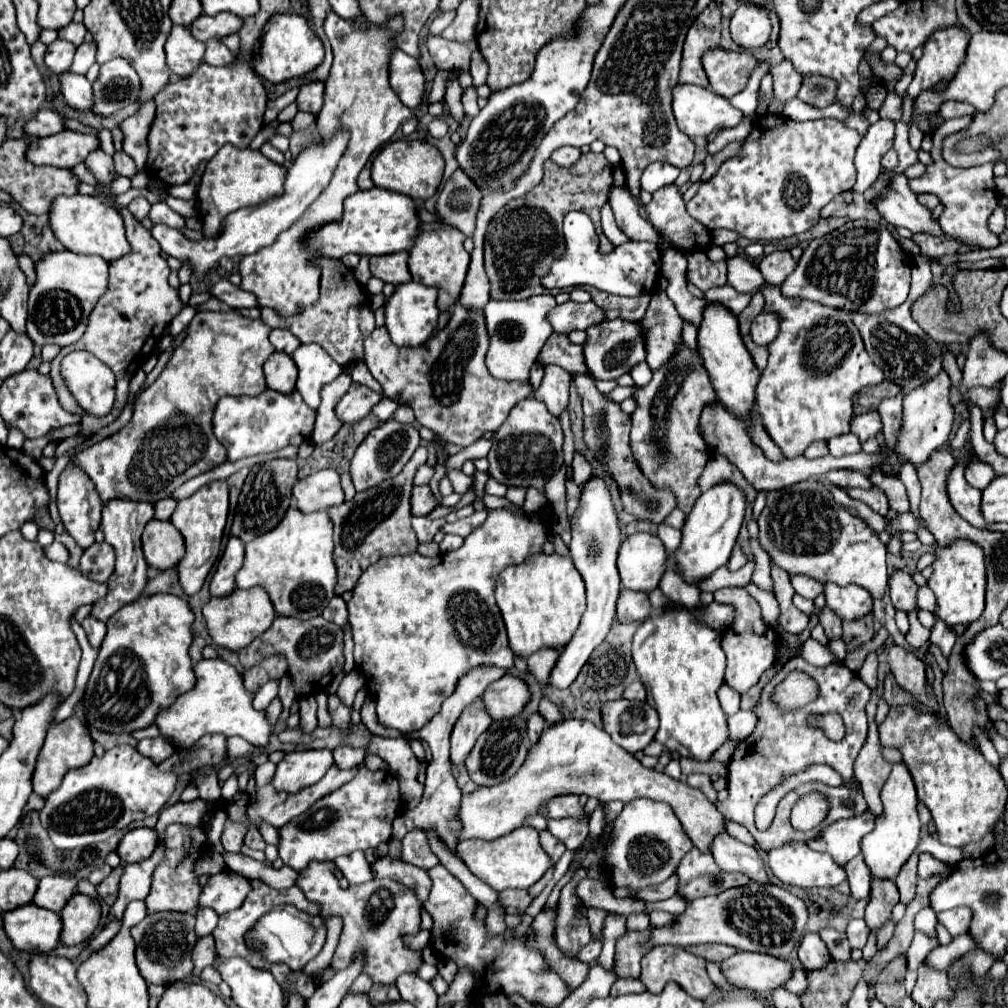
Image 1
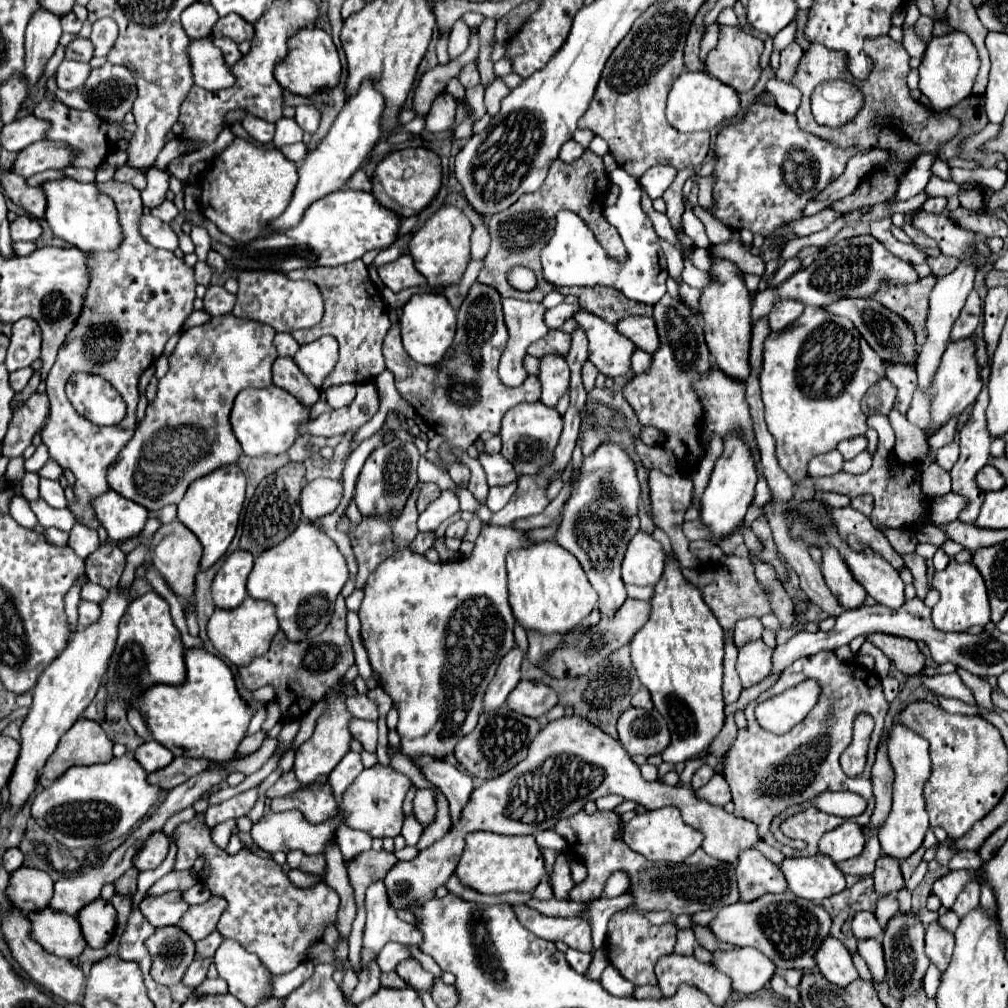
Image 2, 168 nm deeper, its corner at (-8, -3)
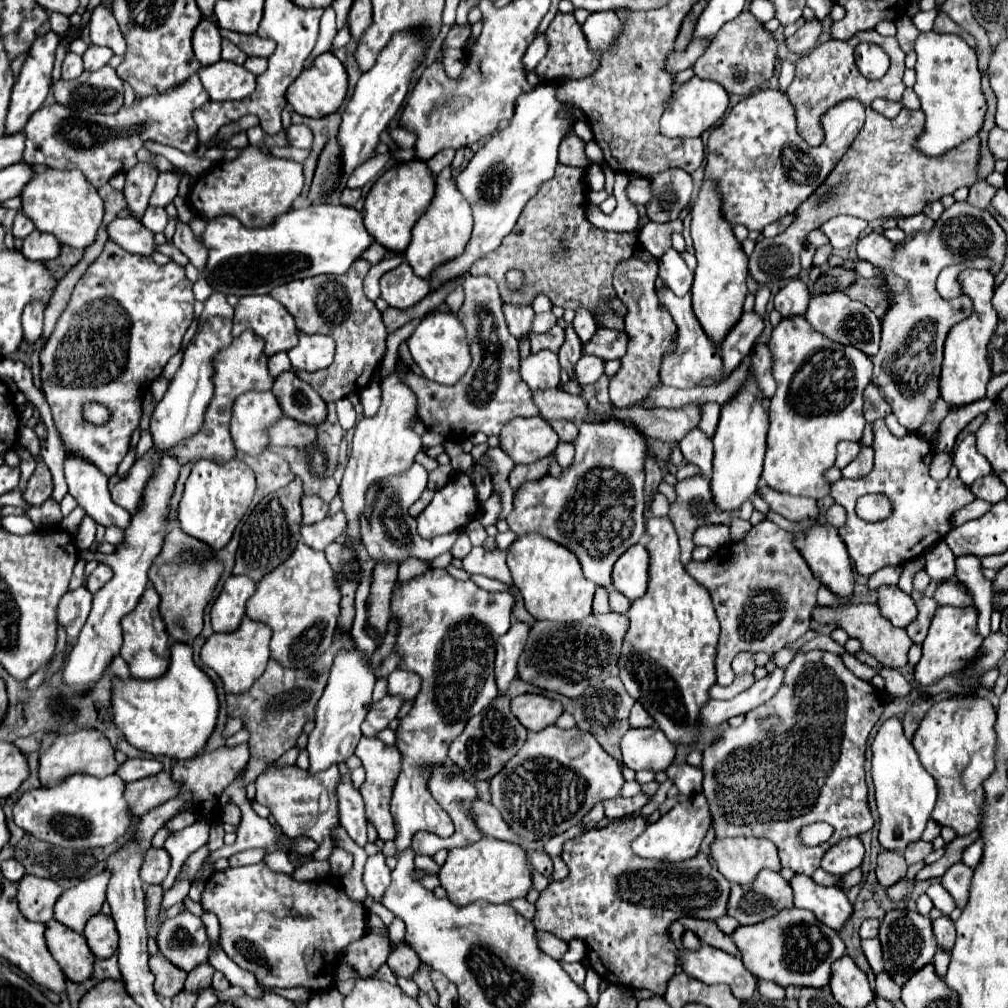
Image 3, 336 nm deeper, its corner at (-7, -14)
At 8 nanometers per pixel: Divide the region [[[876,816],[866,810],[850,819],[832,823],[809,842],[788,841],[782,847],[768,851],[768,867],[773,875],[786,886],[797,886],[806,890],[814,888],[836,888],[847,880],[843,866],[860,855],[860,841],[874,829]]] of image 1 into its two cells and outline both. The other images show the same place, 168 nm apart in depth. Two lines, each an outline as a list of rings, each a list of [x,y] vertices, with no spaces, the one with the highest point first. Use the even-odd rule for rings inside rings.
[[[866,810],[856,817],[832,823],[806,844],[813,851],[827,853],[837,865],[843,867],[860,855],[861,838],[874,829],[875,822],[876,816]]]
[[[788,841],[782,847],[768,851],[768,867],[773,875],[786,886],[797,886],[806,890],[814,888],[836,888],[847,880],[845,869],[837,865],[827,853],[811,850],[806,842]]]

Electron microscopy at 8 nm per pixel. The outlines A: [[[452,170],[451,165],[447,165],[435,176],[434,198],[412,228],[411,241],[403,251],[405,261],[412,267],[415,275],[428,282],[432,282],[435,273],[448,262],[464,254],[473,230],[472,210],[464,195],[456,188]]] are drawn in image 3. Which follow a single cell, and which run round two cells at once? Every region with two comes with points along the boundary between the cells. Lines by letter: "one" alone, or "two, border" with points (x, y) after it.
A: one

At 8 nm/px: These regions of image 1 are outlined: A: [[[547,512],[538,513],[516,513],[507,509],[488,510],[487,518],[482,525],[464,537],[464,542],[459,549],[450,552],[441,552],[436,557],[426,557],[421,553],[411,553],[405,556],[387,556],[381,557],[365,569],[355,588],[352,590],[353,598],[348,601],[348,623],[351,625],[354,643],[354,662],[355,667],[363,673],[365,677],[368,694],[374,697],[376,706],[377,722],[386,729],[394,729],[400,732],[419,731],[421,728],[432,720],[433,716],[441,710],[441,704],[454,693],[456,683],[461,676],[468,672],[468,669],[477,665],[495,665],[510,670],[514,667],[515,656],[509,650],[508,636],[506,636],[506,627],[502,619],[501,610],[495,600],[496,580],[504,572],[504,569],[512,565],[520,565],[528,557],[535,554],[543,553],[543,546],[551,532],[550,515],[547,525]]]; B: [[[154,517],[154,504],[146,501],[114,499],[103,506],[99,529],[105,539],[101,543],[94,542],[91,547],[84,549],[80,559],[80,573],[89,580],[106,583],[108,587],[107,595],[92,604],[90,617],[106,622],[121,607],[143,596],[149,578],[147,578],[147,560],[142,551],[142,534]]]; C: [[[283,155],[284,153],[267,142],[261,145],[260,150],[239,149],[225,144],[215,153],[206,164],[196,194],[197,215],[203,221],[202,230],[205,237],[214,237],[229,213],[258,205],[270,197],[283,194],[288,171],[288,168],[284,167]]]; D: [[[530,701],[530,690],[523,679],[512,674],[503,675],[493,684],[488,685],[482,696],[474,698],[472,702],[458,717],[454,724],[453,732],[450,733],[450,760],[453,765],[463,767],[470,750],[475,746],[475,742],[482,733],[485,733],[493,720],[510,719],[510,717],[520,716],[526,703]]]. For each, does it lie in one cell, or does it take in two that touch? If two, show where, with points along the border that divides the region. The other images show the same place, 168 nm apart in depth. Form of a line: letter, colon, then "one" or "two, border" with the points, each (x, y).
A: one
B: two, border (104, 541), (112, 547), (115, 555), (113, 570), (106, 582)
C: two, border (260, 150), (263, 154), (283, 166)
D: two, border (482, 696), (481, 702), (484, 710), (492, 720)

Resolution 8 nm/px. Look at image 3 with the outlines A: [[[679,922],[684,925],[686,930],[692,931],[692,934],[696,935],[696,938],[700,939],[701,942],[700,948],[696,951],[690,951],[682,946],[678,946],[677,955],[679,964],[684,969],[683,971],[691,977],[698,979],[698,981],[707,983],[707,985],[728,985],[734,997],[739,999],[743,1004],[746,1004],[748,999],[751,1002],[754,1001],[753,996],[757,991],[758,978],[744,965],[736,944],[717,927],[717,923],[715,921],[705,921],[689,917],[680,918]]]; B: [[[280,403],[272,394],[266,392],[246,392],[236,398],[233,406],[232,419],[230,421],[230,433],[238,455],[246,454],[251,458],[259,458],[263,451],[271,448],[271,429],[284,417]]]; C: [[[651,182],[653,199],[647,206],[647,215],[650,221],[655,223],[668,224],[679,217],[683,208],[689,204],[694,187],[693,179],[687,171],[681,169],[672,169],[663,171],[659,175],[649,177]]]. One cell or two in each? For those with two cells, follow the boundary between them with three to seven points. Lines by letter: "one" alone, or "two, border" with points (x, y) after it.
A: two, border (701, 944), (705, 943), (730, 954), (740, 956)
B: one
C: one

